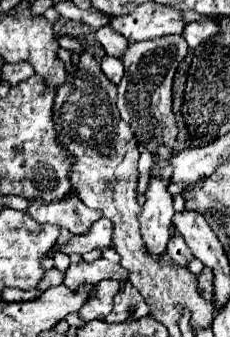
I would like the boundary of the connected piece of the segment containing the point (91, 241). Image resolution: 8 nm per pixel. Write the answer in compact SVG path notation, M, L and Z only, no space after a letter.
M106 217L98 219L86 237L76 237L72 235L70 243L62 249L64 253L86 253L86 251L92 251L92 249L106 249L106 247L112 247L112 231L114 231L114 225L112 221L108 221Z

